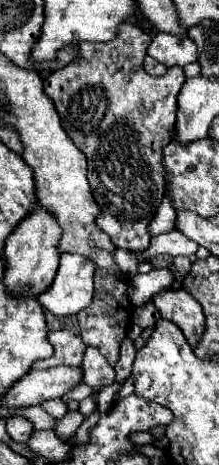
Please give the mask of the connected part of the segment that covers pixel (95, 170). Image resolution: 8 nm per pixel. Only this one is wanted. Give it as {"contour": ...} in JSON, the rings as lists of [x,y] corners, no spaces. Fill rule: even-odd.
{"contour":[[[121,23],[113,41],[83,41],[81,59],[45,77],[45,93],[53,99],[63,129],[85,153],[89,163],[89,185],[101,207],[99,227],[121,249],[147,251],[149,223],[165,195],[161,153],[171,143],[177,95],[185,83],[181,67],[153,77],[143,71],[143,57],[151,37],[138,24]]]}

